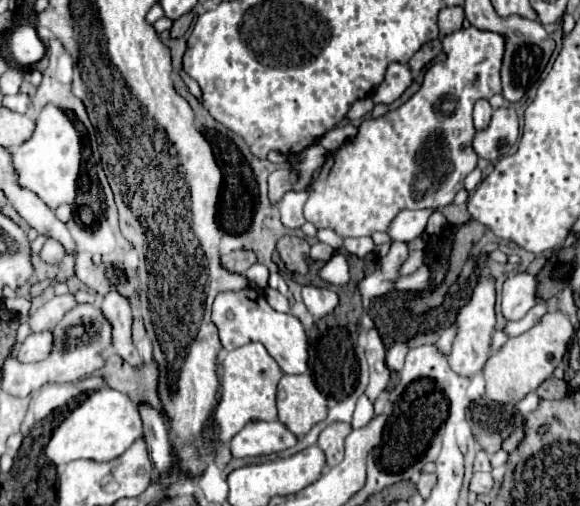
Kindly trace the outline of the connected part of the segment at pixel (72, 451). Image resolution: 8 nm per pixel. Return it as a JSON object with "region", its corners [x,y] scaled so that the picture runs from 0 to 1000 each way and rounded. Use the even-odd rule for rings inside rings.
{"region":[[[178,765],[160,773],[109,828],[109,836],[91,852],[78,883],[78,899],[97,921],[102,953],[102,939],[112,931],[119,911],[129,907],[191,911],[216,895],[222,879],[240,864],[247,864],[247,840],[233,796],[216,777],[198,773],[191,765]]]}

